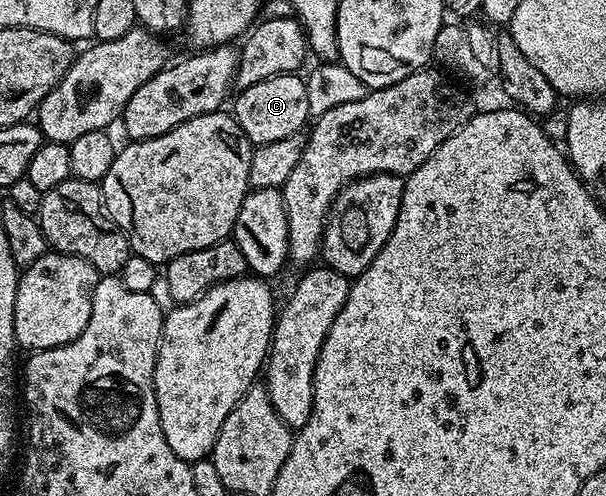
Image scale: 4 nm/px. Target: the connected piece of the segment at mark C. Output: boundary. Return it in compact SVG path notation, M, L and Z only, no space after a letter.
M293 73L264 79L252 87L241 90L237 96L233 98L235 101L232 116L238 120L244 135L254 147L301 134L311 120L305 80Z

